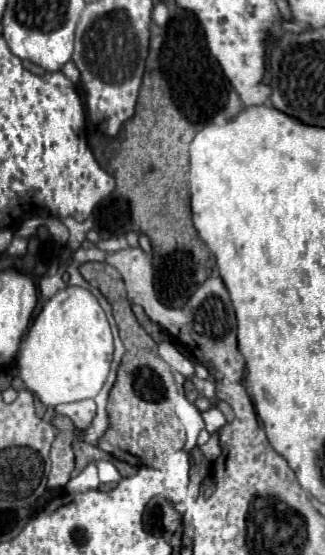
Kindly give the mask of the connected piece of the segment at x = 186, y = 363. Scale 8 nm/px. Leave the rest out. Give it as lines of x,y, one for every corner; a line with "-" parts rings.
162,341
158,345
160,349
160,357
178,373
182,373
184,377
192,377
194,375
194,362
189,356
183,354
172,341

